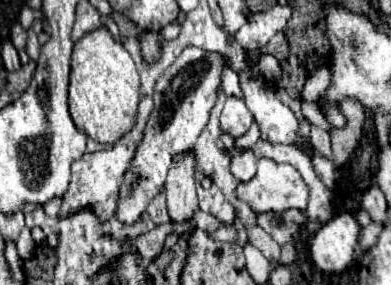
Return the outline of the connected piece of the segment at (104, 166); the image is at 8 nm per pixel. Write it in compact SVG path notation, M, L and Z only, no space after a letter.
M123 136L123 140L119 140L113 148L109 150L99 150L93 154L83 154L73 166L71 166L71 184L67 194L63 196L63 206L59 212L59 218L63 216L71 216L75 212L81 212L83 208L91 208L91 212L97 214L97 218L101 222L111 220L111 216L115 214L115 206L117 206L117 194L119 194L119 186L123 182L123 174L133 158L137 140L129 142L127 136Z

